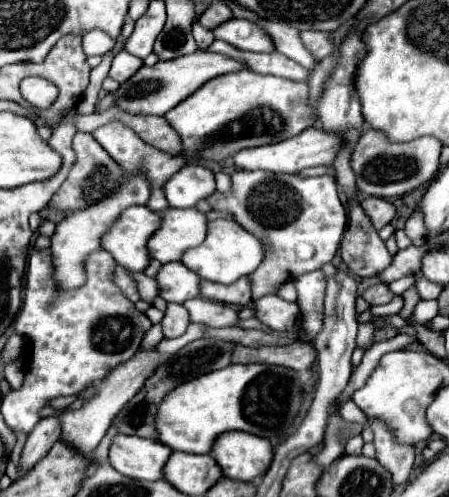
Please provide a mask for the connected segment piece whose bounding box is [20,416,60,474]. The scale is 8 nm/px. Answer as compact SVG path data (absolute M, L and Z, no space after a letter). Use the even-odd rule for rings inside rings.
M48 416L48 418L42 418L36 426L34 426L34 432L30 432L28 440L26 440L26 446L22 450L22 472L28 472L40 458L44 458L50 448L56 444L60 436L60 420L58 416Z

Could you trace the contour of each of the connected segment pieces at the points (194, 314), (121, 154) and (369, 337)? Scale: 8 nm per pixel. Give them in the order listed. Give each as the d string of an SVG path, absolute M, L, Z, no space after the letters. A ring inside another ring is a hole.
M190 298L184 302L186 310L190 312L192 322L202 322L212 328L224 328L224 326L236 326L238 324L238 312L226 304L212 302L206 298Z
M108 122L104 126L100 126L98 130L92 132L92 136L100 142L100 146L118 162L118 166L126 172L136 172L136 170L142 170L148 180L152 182L152 186L162 186L174 172L178 172L182 166L186 166L190 162L188 156L170 156L170 154L164 154L156 148L150 148L146 142L142 142L134 132L132 128L126 128L122 122Z
M358 322L358 346L368 348L374 344L374 324L372 322Z

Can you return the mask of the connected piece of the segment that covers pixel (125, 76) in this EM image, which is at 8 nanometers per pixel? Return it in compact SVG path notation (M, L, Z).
M120 50L116 52L114 60L112 60L112 68L110 68L110 78L116 80L118 84L124 84L126 80L130 80L130 76L134 76L138 72L138 68L142 68L144 62L134 56L134 54L128 54L126 50Z

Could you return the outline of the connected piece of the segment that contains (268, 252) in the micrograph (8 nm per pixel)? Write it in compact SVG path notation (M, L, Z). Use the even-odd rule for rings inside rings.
M236 170L230 174L230 180L232 188L228 192L216 190L214 196L206 198L206 202L216 212L232 214L242 228L258 236L264 248L262 264L248 276L252 300L276 294L278 286L332 262L344 234L342 230L346 230L346 210L338 200L336 180L332 176L300 178L300 182L288 182L290 188L284 188L284 174L272 172Z

